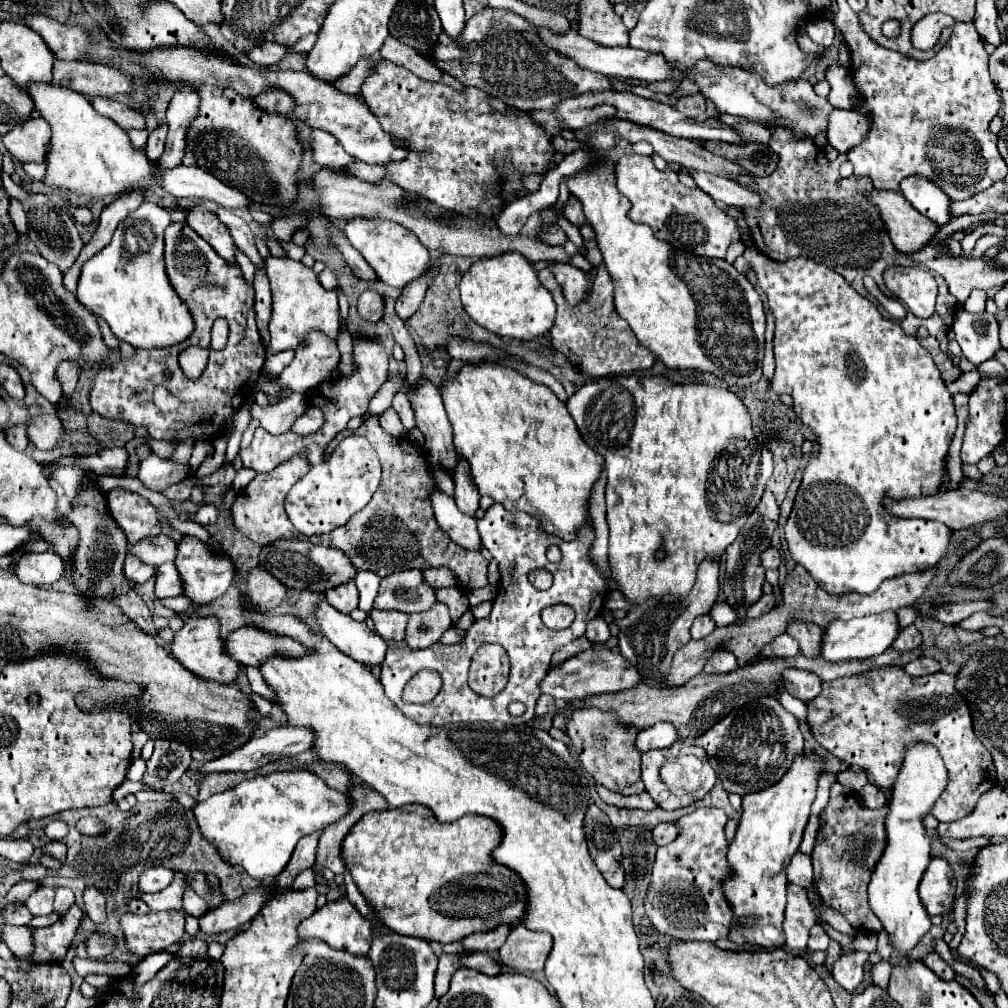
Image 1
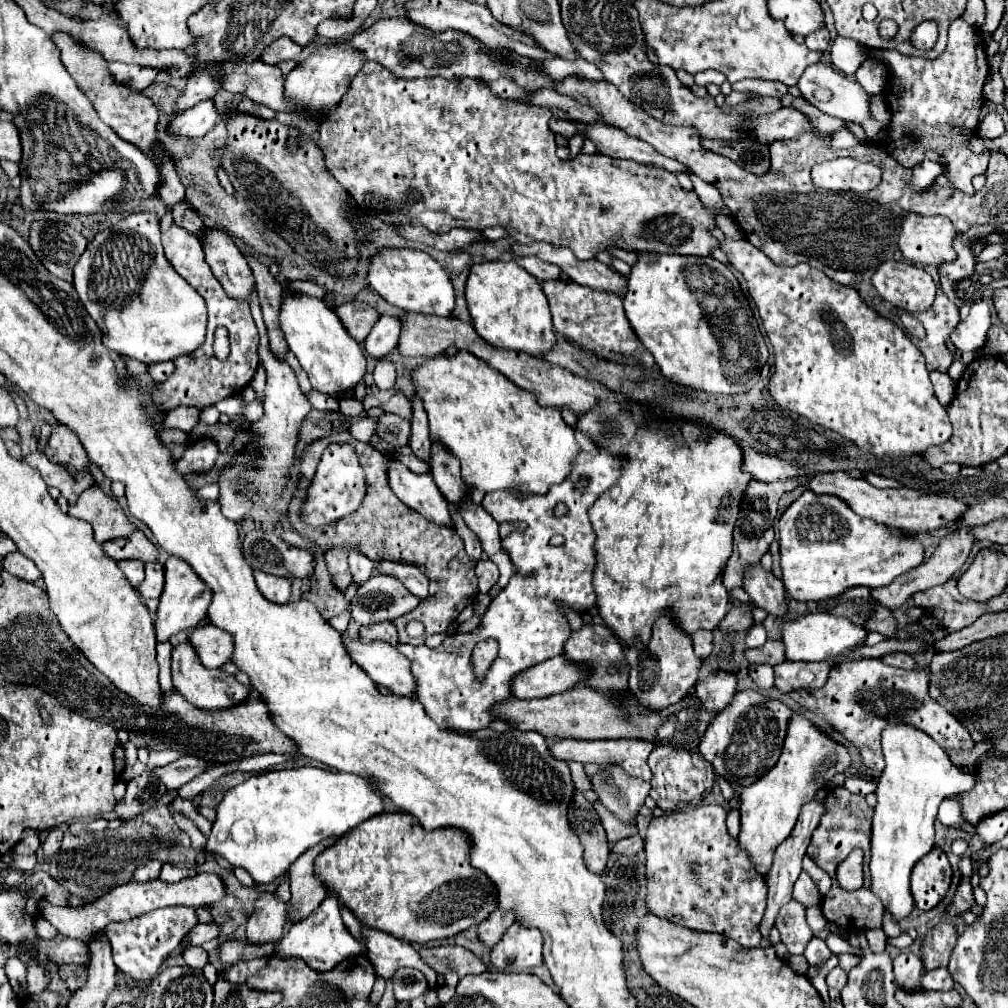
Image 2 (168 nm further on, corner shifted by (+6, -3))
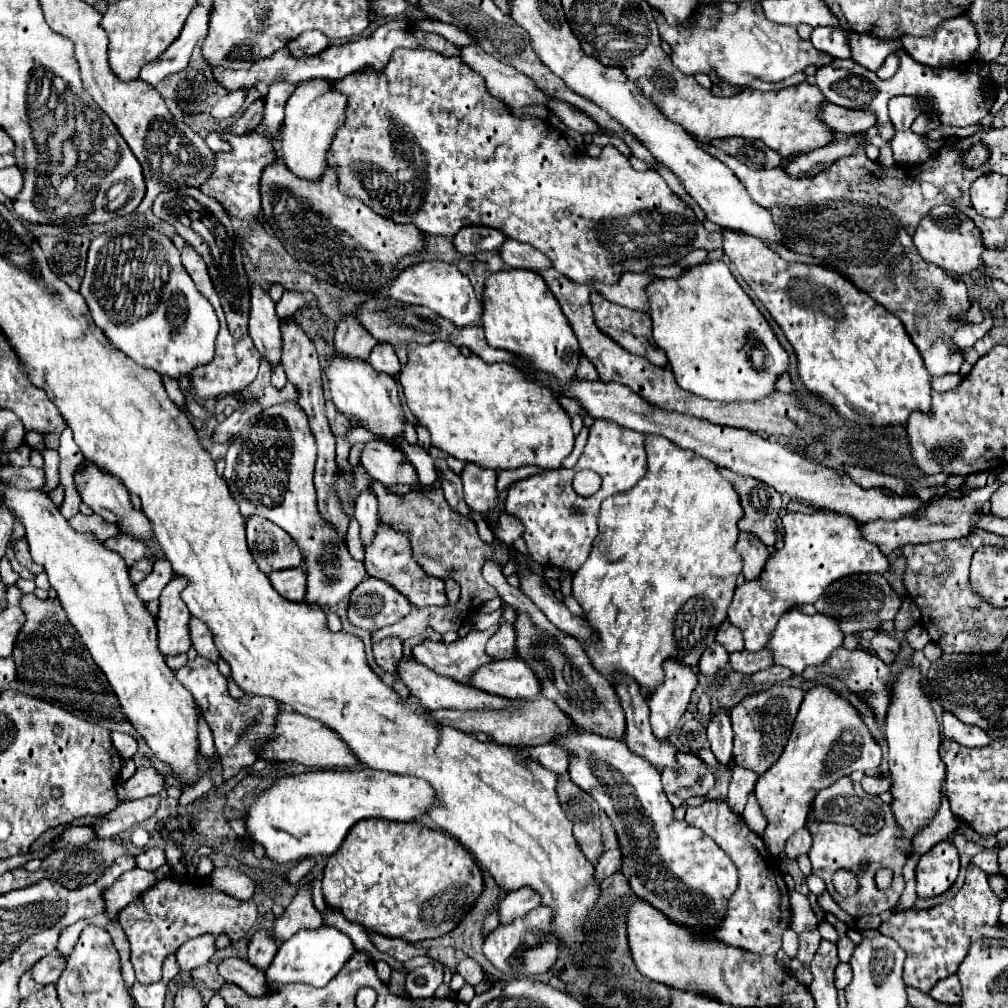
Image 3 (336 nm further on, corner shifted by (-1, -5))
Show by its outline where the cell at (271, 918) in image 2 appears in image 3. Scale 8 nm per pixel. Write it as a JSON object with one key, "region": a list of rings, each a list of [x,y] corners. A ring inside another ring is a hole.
{"region":[[[256,929],[248,941],[248,963],[266,971],[278,951],[278,941],[272,937],[272,929]]]}

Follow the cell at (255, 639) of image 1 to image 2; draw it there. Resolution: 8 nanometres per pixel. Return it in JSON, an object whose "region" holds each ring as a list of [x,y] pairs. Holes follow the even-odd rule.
{"region":[[[211,623],[197,625],[189,637],[189,643],[205,667],[217,669],[229,661],[229,655],[233,655],[233,639],[229,639],[229,633],[213,627]]]}

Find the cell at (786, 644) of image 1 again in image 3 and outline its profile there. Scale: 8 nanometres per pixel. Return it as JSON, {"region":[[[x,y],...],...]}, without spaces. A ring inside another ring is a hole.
{"region":[[[768,649],[756,651],[756,653],[738,651],[738,653],[732,653],[732,655],[730,655],[730,665],[732,665],[732,669],[738,671],[738,673],[754,675],[754,673],[758,673],[758,671],[762,671],[762,669],[772,667],[772,653],[768,653]]]}

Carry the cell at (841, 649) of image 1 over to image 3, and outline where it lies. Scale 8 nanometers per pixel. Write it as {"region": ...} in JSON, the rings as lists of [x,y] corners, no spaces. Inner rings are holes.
{"region":[[[790,609],[788,613],[784,613],[778,621],[776,631],[772,633],[770,641],[768,641],[768,649],[774,651],[774,663],[788,667],[792,673],[800,675],[806,667],[810,665],[822,665],[824,661],[828,661],[830,653],[838,647],[842,647],[844,643],[844,635],[840,631],[840,625],[834,617],[816,613],[816,615],[804,615],[798,609]]]}

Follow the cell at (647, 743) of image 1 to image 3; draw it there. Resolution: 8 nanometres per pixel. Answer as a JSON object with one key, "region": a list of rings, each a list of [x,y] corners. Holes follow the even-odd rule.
{"region":[[[540,745],[540,747],[528,747],[526,753],[538,761],[540,765],[544,765],[546,769],[558,773],[558,775],[566,775],[568,773],[568,761],[570,761],[570,753],[566,749],[562,749],[560,745]]]}

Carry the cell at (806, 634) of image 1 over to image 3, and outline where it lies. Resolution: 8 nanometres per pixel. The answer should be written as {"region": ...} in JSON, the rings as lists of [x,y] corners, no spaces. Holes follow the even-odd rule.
{"region":[[[740,533],[738,543],[736,543],[736,551],[744,559],[744,569],[742,569],[744,579],[752,581],[752,579],[760,577],[760,573],[764,571],[764,565],[768,561],[768,549],[754,535]]]}

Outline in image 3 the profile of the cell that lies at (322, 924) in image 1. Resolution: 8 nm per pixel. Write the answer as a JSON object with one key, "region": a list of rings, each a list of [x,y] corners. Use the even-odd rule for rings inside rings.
{"region":[[[322,925],[320,929],[302,929],[288,941],[282,941],[278,947],[278,953],[270,967],[266,969],[268,985],[286,985],[286,983],[308,983],[314,987],[324,987],[330,979],[338,975],[338,971],[344,967],[344,963],[356,953],[352,939],[344,935],[340,929]]]}

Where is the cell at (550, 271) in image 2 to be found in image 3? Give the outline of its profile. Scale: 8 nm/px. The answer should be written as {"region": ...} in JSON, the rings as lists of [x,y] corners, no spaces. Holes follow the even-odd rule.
{"region":[[[506,239],[502,245],[502,259],[506,267],[520,267],[520,269],[530,269],[530,271],[540,271],[540,269],[550,269],[552,263],[544,253],[534,249],[528,243],[518,243],[514,239]]]}

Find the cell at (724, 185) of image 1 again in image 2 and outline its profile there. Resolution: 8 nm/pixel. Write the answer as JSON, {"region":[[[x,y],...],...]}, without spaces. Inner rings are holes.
{"region":[[[587,123],[585,125],[585,137],[591,139],[597,145],[597,151],[609,155],[609,157],[621,157],[621,159],[633,159],[637,163],[655,163],[657,167],[663,167],[671,173],[687,173],[687,167],[681,167],[681,163],[653,151],[647,143],[641,143],[639,139],[633,139],[625,135],[625,131],[603,125],[603,123]]]}

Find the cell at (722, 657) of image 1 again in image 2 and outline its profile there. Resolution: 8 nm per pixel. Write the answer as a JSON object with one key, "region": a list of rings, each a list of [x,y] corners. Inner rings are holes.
{"region":[[[719,673],[715,677],[707,677],[705,681],[699,681],[695,685],[695,693],[707,711],[719,713],[731,703],[735,695],[735,683],[737,679],[733,675]]]}

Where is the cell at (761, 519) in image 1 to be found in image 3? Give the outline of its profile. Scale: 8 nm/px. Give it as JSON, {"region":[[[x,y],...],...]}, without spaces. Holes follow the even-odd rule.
{"region":[[[720,469],[720,473],[734,485],[740,495],[744,517],[740,519],[738,529],[756,535],[766,547],[774,547],[778,541],[776,521],[782,509],[782,495],[776,493],[776,489],[770,485],[764,485],[752,477],[744,477],[728,469]]]}

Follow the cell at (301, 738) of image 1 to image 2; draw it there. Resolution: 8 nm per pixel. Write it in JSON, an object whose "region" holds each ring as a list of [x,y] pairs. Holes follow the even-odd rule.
{"region":[[[183,757],[165,767],[155,767],[153,773],[161,783],[165,783],[165,787],[169,791],[177,791],[181,785],[185,785],[193,777],[201,775],[205,771],[205,767],[207,765],[197,757]]]}

